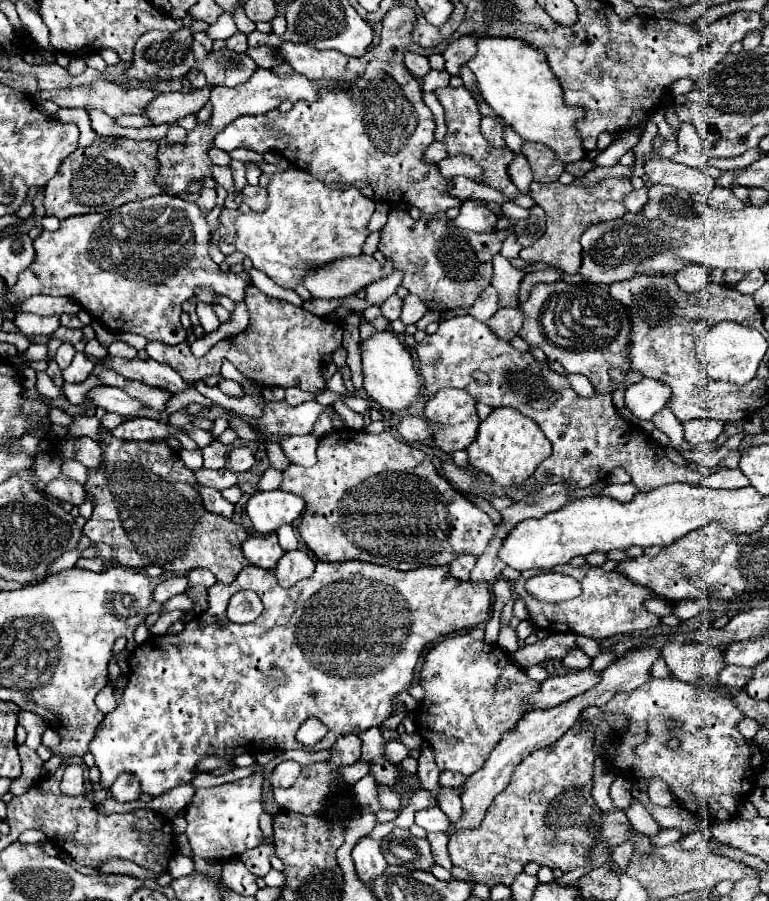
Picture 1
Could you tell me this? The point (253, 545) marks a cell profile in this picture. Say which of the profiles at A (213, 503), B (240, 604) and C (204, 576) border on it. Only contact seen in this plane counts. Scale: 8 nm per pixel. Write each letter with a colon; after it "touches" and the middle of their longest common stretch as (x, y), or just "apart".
A: apart
B: apart
C: apart

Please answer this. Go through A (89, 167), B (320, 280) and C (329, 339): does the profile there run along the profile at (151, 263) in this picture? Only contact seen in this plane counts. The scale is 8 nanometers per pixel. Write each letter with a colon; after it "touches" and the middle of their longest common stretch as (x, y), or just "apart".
A: touches (114, 208)
B: apart
C: touches (165, 342)

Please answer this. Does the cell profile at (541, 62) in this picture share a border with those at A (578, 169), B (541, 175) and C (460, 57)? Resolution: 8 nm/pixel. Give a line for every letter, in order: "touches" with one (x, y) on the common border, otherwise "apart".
A: touches (575, 161)
B: touches (546, 147)
C: touches (476, 50)

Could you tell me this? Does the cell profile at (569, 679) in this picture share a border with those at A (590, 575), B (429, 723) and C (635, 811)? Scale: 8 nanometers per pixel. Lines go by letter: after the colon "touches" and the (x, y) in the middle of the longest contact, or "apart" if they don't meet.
A: apart
B: touches (531, 695)
C: apart

